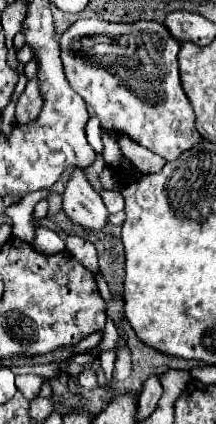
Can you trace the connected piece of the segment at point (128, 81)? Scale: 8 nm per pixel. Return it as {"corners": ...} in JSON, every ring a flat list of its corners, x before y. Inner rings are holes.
{"corners":[[80,19,60,35,60,47,70,87,84,99,88,113,98,117,104,129,128,135,166,161,174,161,174,157,200,141,200,133,194,129,194,111,178,75,176,55,180,41,170,35,166,25,156,21,108,23],[148,57,156,63,156,75,142,81,144,77,138,75]]}

